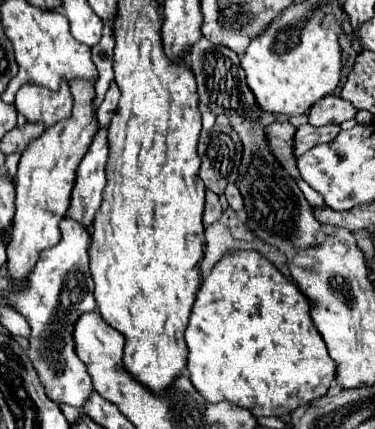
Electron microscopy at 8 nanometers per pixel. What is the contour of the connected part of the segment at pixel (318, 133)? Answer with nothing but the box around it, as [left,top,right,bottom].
[295,124,341,156]

